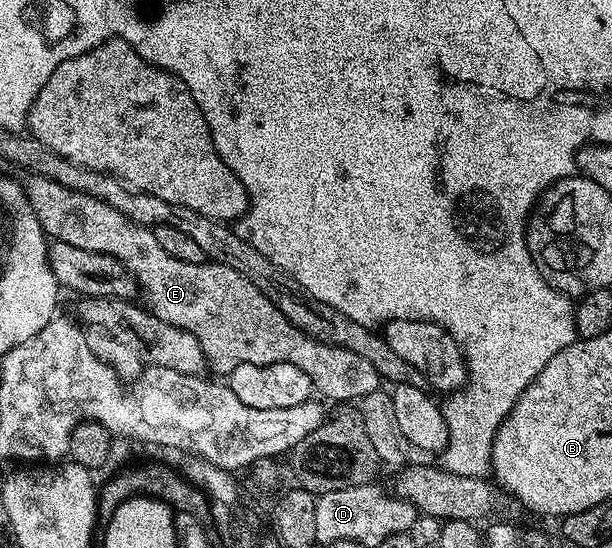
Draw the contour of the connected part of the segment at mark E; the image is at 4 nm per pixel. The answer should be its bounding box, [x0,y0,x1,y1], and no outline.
[21,174,381,404]

